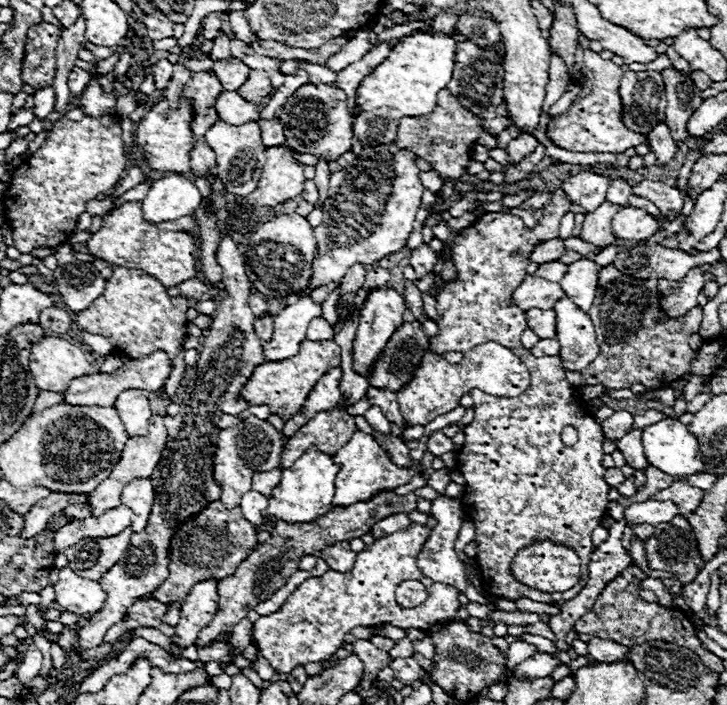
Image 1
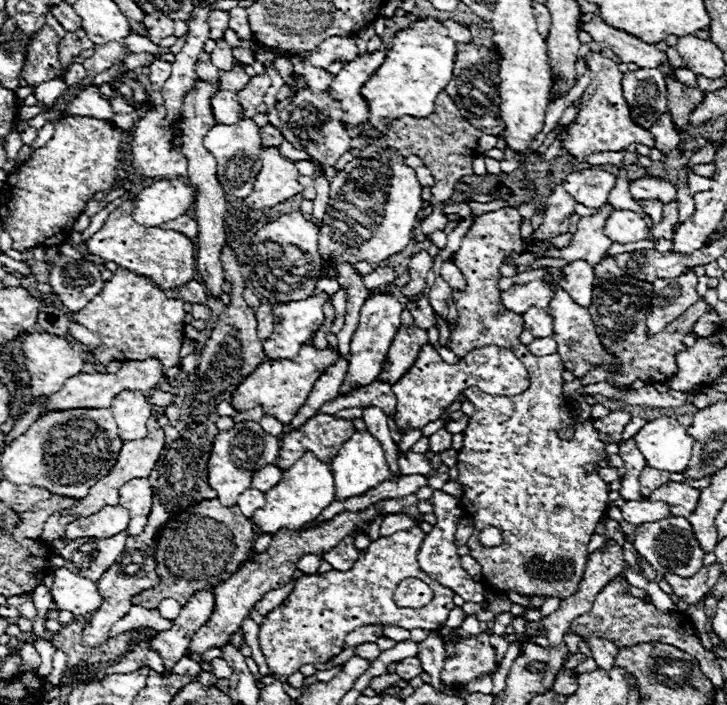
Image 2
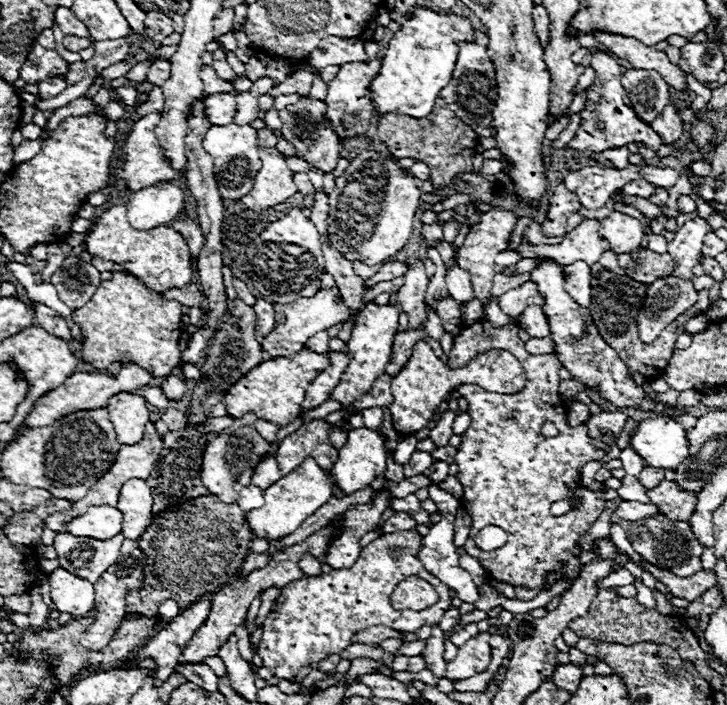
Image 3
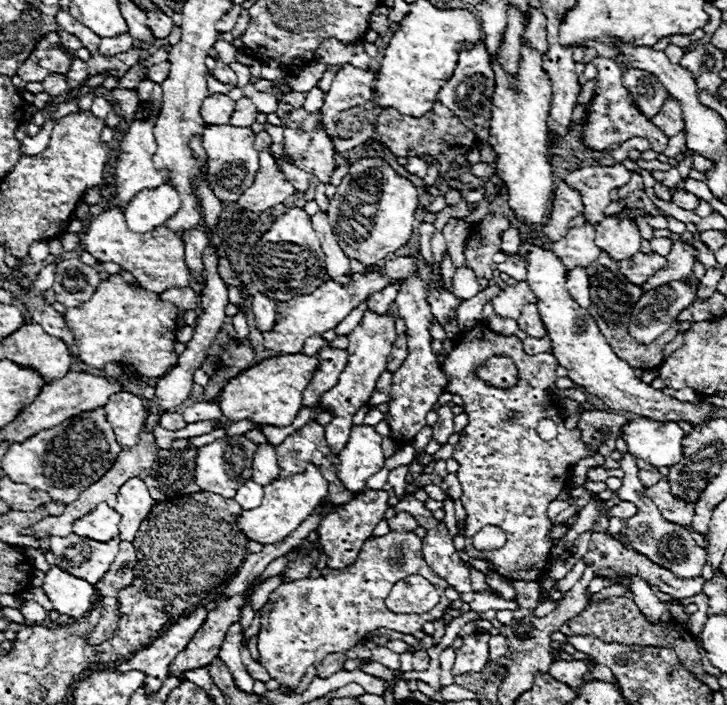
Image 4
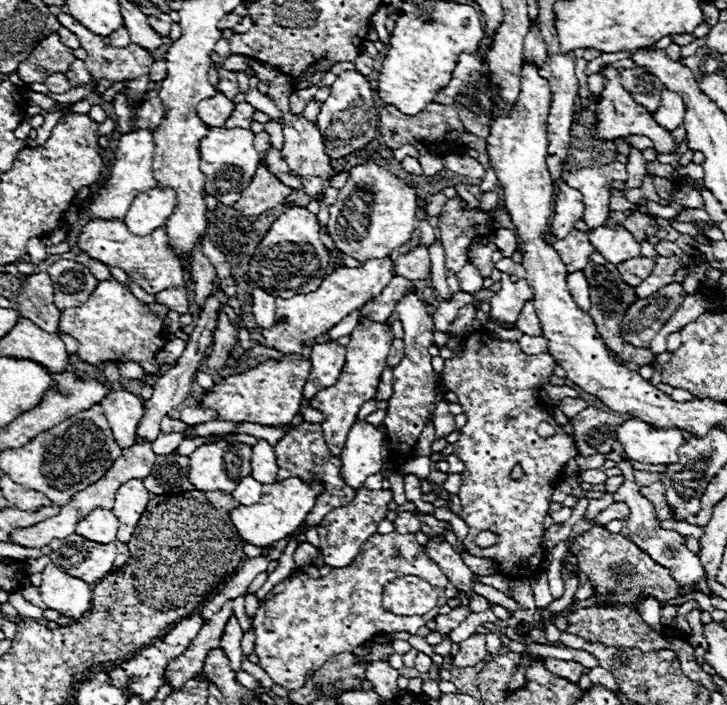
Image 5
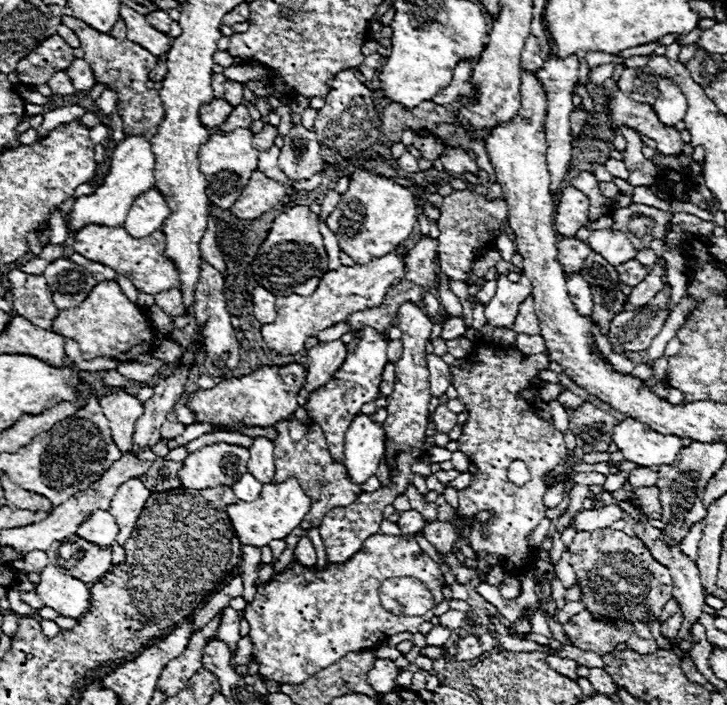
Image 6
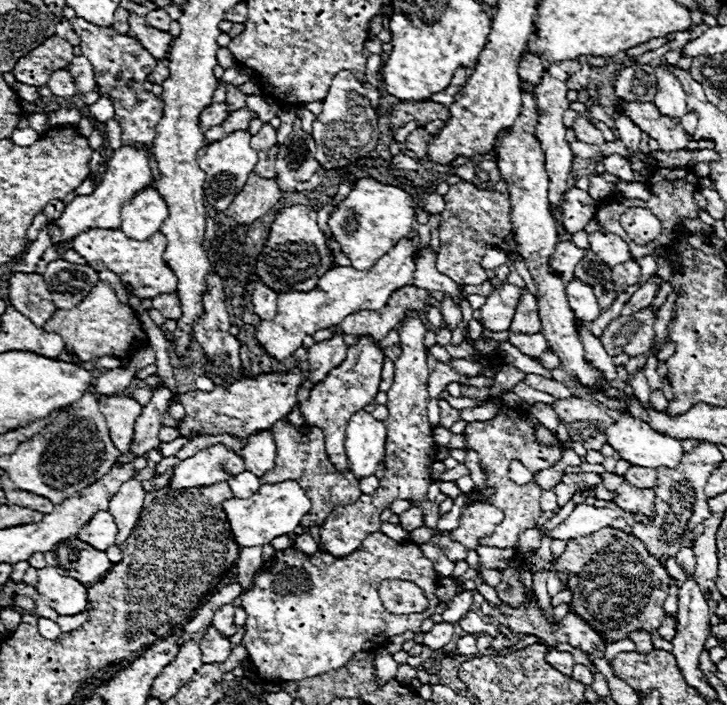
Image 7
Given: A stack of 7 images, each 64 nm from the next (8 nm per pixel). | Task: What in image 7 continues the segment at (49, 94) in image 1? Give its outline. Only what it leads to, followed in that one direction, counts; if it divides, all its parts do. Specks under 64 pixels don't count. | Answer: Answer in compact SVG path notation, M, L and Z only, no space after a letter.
M60 70L60 72L52 74L50 80L48 80L48 88L52 90L54 96L62 96L62 98L66 98L66 96L74 96L74 94L76 94L74 80L70 78L70 74L68 74L66 70Z

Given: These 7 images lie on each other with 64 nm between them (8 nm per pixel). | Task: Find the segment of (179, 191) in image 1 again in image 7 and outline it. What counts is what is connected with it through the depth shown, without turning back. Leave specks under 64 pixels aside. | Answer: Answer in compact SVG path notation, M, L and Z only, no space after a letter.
M144 188L134 194L120 210L120 230L132 240L148 240L160 230L168 218L168 208L154 188Z

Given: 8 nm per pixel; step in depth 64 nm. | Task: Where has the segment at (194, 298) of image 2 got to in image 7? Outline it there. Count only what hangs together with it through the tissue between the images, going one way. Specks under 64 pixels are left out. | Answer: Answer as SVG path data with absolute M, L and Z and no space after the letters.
M170 292L168 296L156 296L156 298L152 298L152 308L158 310L168 320L178 320L180 314L182 314L180 300L178 300L176 292Z

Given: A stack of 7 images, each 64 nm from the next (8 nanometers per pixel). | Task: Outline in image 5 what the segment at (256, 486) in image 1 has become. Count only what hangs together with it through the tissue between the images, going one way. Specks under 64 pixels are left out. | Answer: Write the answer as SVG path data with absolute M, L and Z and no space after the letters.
M258 440L252 446L250 468L252 468L250 472L252 478L260 480L262 484L272 484L276 480L276 474L278 474L276 456L274 456L274 448L266 440Z

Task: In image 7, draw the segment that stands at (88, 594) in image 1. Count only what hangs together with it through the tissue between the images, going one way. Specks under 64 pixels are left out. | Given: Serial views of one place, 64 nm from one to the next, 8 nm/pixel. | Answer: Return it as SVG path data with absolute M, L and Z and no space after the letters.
M46 566L38 570L38 594L58 614L72 616L88 608L88 590L78 580L58 574L58 568Z

